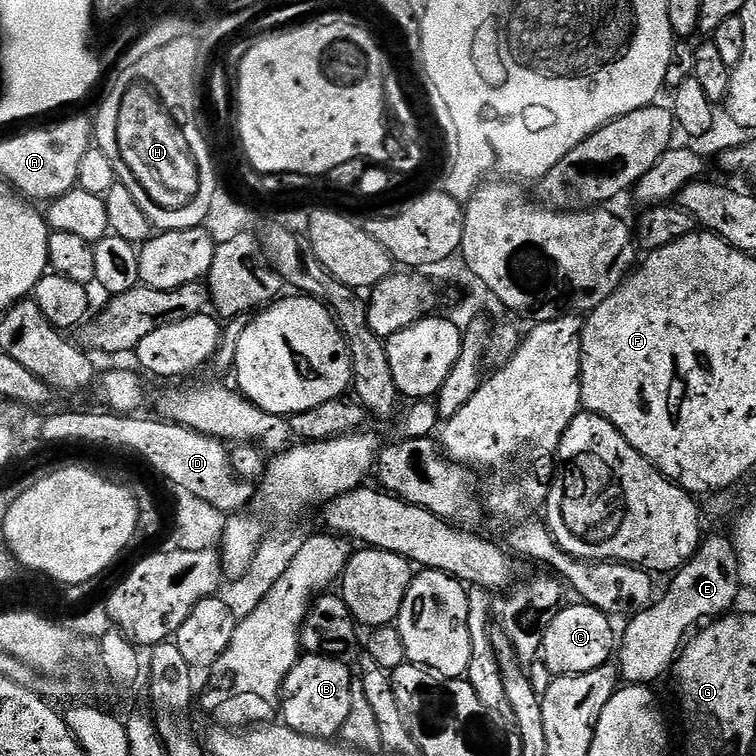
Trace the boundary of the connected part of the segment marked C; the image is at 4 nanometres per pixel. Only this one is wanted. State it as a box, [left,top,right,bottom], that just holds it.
[542,603,614,677]

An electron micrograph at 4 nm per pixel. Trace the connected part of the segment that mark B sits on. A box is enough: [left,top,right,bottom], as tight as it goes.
[278,655,354,740]

